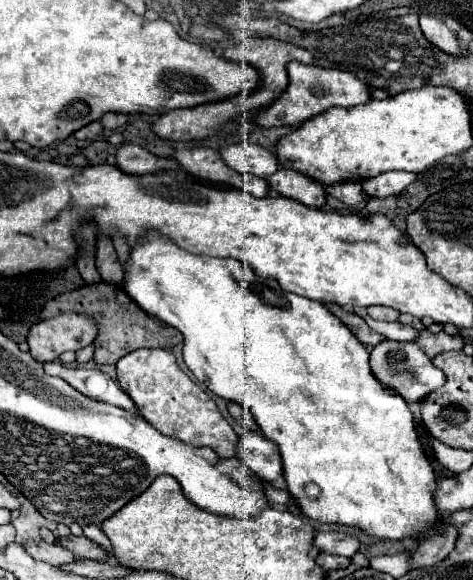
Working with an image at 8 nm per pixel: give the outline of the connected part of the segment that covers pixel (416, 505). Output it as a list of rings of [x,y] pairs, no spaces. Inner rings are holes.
[[[153,230],[143,234],[139,238],[139,244],[135,244],[129,250],[129,258],[125,260],[123,270],[125,270],[123,288],[129,294],[129,298],[133,302],[137,302],[137,306],[143,308],[147,314],[159,318],[161,322],[177,328],[183,334],[183,338],[185,338],[183,358],[185,358],[187,368],[195,374],[195,378],[201,384],[205,384],[213,394],[217,394],[225,400],[235,400],[241,406],[245,406],[253,414],[261,432],[279,446],[279,452],[283,458],[287,490],[297,498],[303,514],[307,514],[309,518],[319,520],[319,522],[339,522],[339,524],[347,524],[347,526],[359,526],[361,530],[369,532],[375,538],[391,538],[391,540],[401,540],[405,536],[417,536],[417,534],[441,530],[441,526],[439,526],[441,514],[437,514],[435,504],[433,504],[435,476],[433,476],[433,468],[421,448],[411,410],[407,408],[407,404],[401,400],[401,396],[397,392],[393,392],[391,388],[385,388],[371,374],[369,352],[365,350],[365,346],[349,332],[349,328],[345,328],[345,324],[341,324],[341,320],[337,320],[331,312],[327,312],[327,308],[321,302],[313,302],[309,298],[287,292],[273,278],[261,280],[249,266],[241,264],[239,260],[191,254],[191,252],[179,248],[167,236],[161,236],[161,232],[153,232]]]

